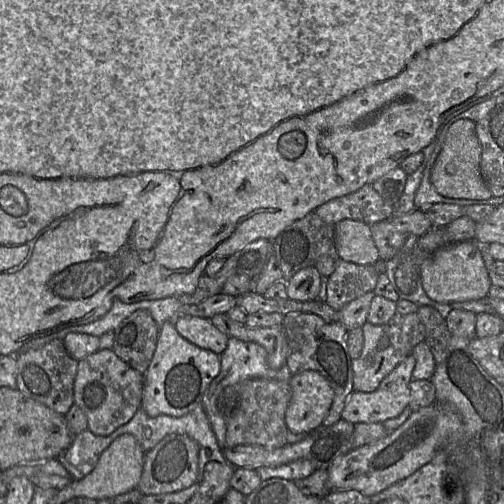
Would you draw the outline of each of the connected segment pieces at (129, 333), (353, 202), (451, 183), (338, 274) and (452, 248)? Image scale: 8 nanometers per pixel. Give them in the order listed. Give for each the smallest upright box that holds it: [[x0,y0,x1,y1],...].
[[111,310,160,375],[313,184,394,225],[431,118,493,199],[326,258,379,311],[420,241,489,304]]

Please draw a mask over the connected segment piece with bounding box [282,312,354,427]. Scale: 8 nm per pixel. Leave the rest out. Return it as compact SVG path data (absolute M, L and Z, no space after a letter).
M292 312L284 315L282 326L288 343L286 365L291 374L295 375L304 370L315 370L329 382L334 391L334 398L322 427L337 423L354 390L352 359L347 345L348 330L340 322L328 322L321 316L304 312Z

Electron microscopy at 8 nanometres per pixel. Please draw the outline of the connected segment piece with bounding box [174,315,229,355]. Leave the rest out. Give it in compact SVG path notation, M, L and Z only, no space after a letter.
M180 315L174 321L178 333L194 345L220 355L227 347L229 336L220 331L210 319Z

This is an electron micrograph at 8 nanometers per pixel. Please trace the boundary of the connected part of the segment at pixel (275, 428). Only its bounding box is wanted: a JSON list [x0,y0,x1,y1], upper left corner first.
[217,378,291,448]

